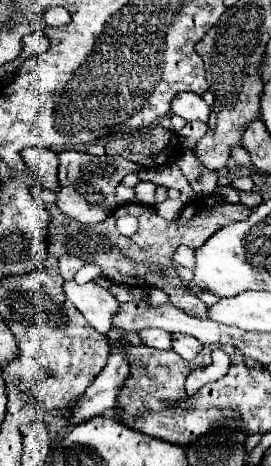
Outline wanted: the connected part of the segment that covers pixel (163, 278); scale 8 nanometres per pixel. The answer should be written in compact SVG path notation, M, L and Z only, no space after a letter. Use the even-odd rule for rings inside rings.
M196 197L192 203L188 203L182 211L182 215L174 221L166 221L158 217L158 213L152 207L144 207L140 203L126 203L120 209L114 211L112 217L98 225L78 225L78 221L66 221L64 215L54 207L50 209L52 213L52 227L50 237L48 237L48 247L50 253L60 257L64 253L80 257L84 263L92 263L100 267L102 277L110 279L112 283L128 285L128 287L158 287L162 289L174 305L184 309L190 315L196 315L200 319L208 317L206 305L182 283L178 271L174 269L174 259L172 253L180 247L186 245L190 249L198 249L208 237L212 237L216 231L222 227L248 219L250 209L244 207L242 203L226 203L220 197ZM122 215L134 215L138 219L138 231L132 237L124 237L116 229L116 219Z

